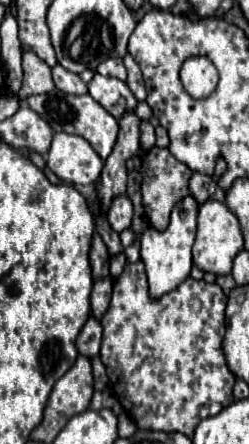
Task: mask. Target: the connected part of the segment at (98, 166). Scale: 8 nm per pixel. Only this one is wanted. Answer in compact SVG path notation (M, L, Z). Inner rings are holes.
M57 132L47 152L47 166L55 172L59 180L83 186L93 184L99 178L103 170L103 160L85 138Z

